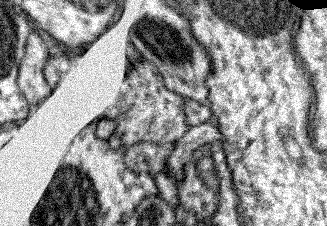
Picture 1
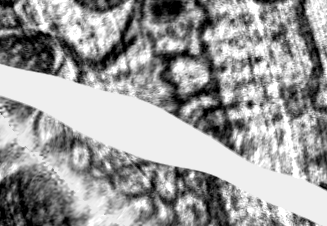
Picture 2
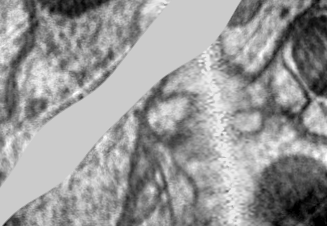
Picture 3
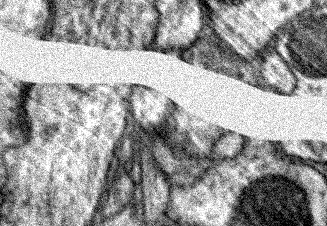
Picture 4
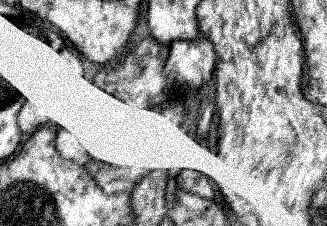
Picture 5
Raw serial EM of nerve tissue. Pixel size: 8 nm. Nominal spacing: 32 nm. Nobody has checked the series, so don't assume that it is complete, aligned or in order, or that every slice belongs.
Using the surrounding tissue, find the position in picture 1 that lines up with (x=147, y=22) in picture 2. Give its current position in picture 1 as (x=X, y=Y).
(x=145, y=50)

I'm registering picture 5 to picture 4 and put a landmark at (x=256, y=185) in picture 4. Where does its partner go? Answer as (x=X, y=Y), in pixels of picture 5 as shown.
(x=40, y=190)

